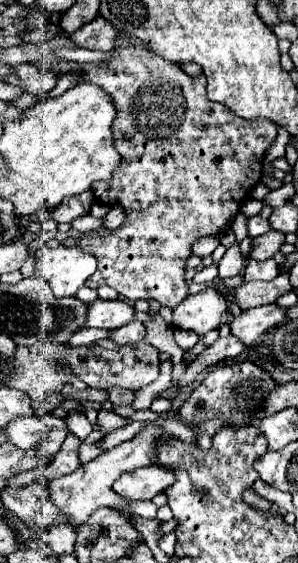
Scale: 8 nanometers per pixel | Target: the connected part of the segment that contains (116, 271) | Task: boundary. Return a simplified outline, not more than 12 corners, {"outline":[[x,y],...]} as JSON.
{"outline":[[146,47],[80,69],[118,109],[92,289],[174,309],[278,127]]}

